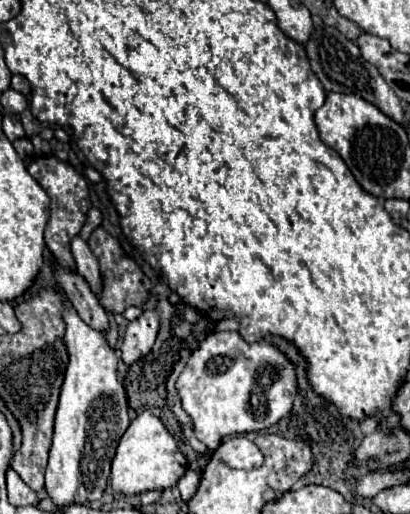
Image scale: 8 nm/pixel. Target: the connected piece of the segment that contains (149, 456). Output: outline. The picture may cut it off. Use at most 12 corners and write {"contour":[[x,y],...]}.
{"contour":[[139,413],[111,463],[123,495],[171,489],[187,459],[159,417]]}

